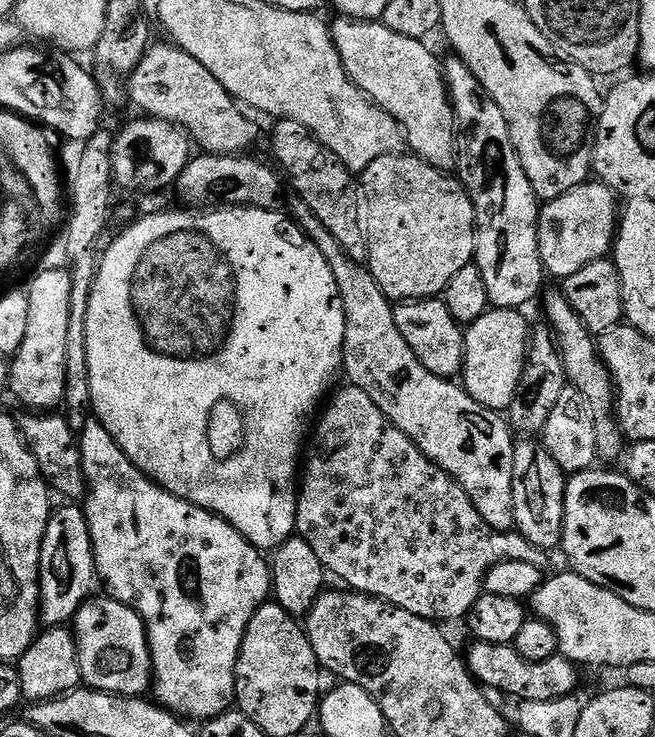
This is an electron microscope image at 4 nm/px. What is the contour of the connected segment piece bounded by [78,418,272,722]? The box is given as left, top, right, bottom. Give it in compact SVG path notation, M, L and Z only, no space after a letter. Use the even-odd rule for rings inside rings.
M85 419L78 439L84 480L88 484L82 507L90 526L96 574L101 581L104 579L111 599L129 604L142 618L152 655L150 688L153 693L156 691L155 703L189 721L210 721L229 711L236 699L236 663L246 626L272 596L269 561L261 549L255 548L221 516L170 494L142 474L142 470L122 454L100 420Z

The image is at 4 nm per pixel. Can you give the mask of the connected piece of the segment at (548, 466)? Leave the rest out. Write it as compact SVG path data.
M532 438L516 440L514 450L514 518L515 531L522 534L528 542L545 550L559 549L564 538L564 486L566 474L550 458L543 443Z

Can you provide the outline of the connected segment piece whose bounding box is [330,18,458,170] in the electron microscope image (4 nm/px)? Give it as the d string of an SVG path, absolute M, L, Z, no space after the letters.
M336 18L336 21L331 21L330 27L332 41L342 58L342 66L346 66L346 74L371 98L373 104L398 121L404 130L407 147L435 168L455 169L458 164L458 133L441 57L436 57L424 40L406 38L406 34L398 34L382 22Z

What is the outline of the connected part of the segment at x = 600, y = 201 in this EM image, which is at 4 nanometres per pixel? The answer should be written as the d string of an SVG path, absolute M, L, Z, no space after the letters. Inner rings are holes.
M585 182L547 201L538 221L538 250L545 273L563 282L570 274L578 274L582 266L605 259L613 251L617 227L618 197L605 184Z

